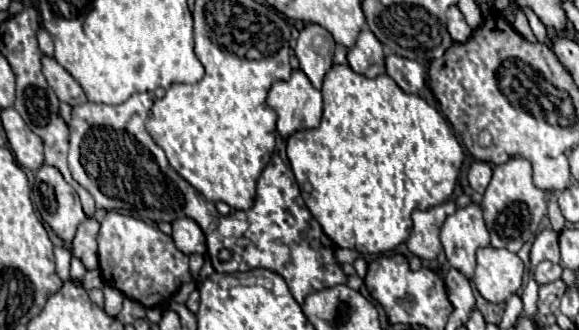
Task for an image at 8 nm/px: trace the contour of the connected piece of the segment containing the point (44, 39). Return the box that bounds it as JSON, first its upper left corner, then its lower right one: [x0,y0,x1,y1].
[38,28,54,58]

